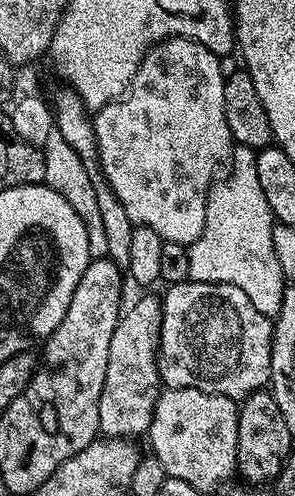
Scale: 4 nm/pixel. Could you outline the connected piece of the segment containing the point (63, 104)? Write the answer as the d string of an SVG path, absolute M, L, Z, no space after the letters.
M75 93L67 94L58 96L52 103L52 113L56 116L56 131L78 153L82 165L86 165L86 174L90 177L90 185L94 185L94 193L98 197L98 209L102 216L102 226L106 232L107 258L114 260L121 269L127 269L130 265L130 241L134 238L132 232L134 224L126 214L122 201L118 201L118 195L114 193L114 189L110 189L104 176L104 170L98 157L96 124L88 106L84 104L82 97L78 97Z

